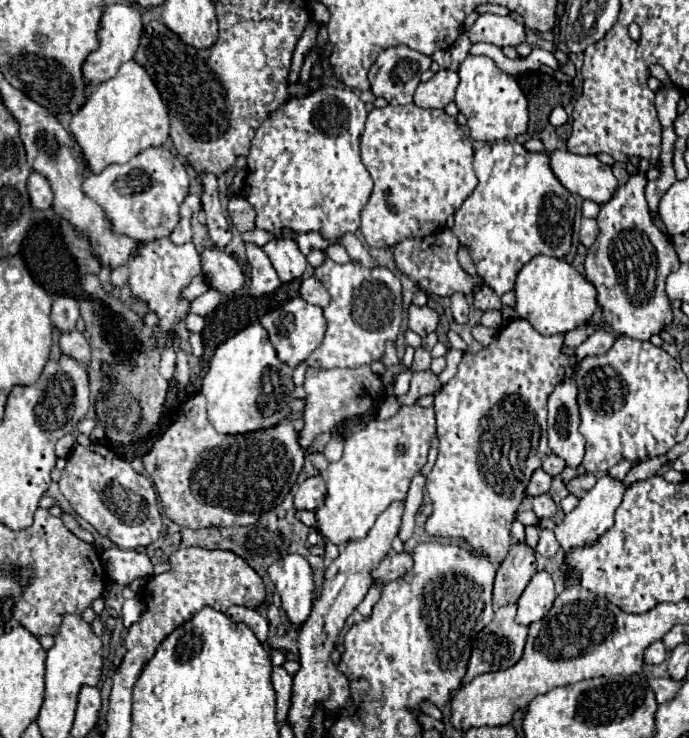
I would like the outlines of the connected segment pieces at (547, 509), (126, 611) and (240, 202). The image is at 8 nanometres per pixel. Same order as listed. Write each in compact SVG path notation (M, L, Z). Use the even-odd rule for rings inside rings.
M547 494L535 496L533 498L533 512L537 514L537 518L551 518L555 514L555 502Z
M137 596L125 600L123 612L121 612L121 614L123 614L123 624L125 624L125 628L129 628L129 624L133 624L133 622L139 620L143 608L145 608L145 604L143 604L141 598L137 598Z
M231 196L229 216L231 216L233 226L239 232L247 232L247 230L255 228L255 210L243 196Z

